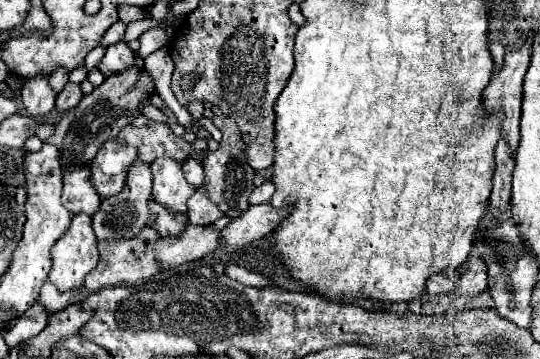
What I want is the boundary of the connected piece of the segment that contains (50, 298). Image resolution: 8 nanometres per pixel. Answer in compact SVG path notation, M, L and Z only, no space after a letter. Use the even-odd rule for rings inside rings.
M45 282L43 288L41 288L41 294L39 294L39 304L45 308L45 310L63 310L67 308L75 298L77 298L77 292L79 290L71 290L71 292L61 292L57 290L51 282Z

